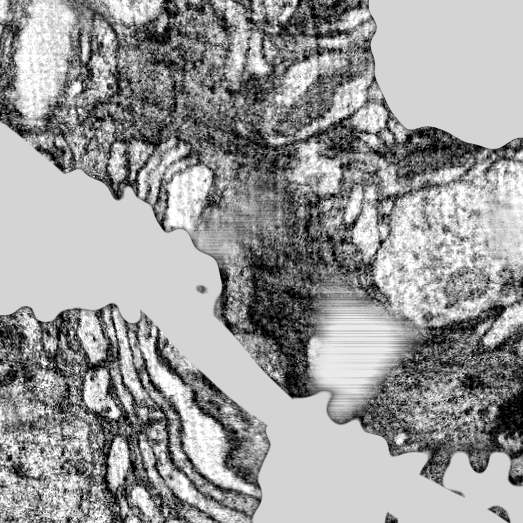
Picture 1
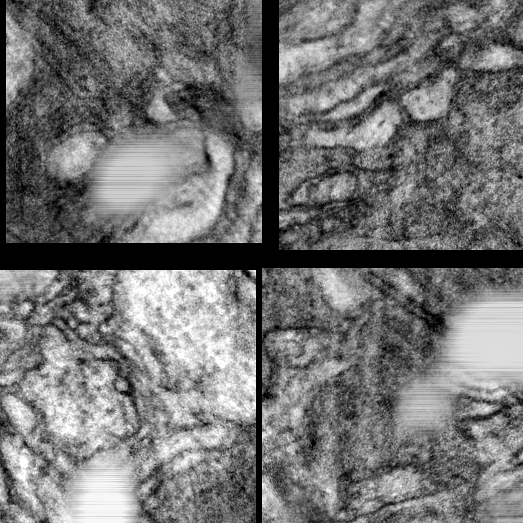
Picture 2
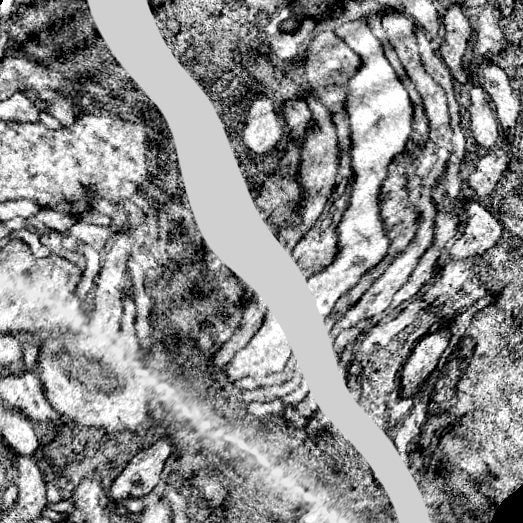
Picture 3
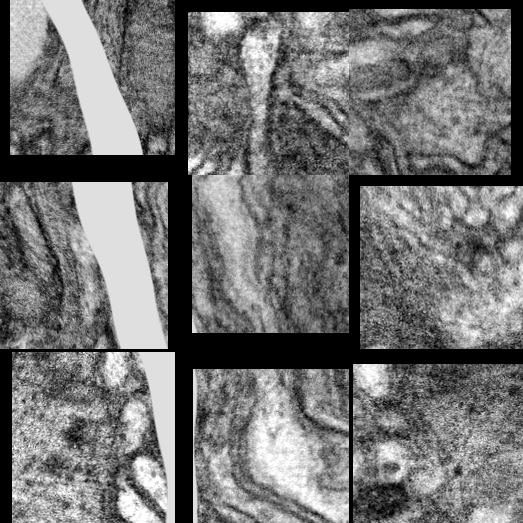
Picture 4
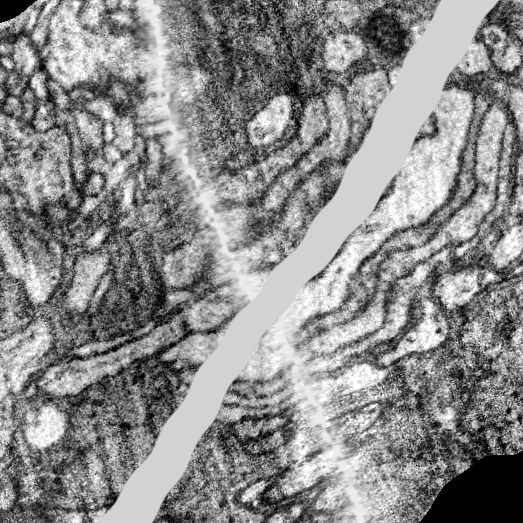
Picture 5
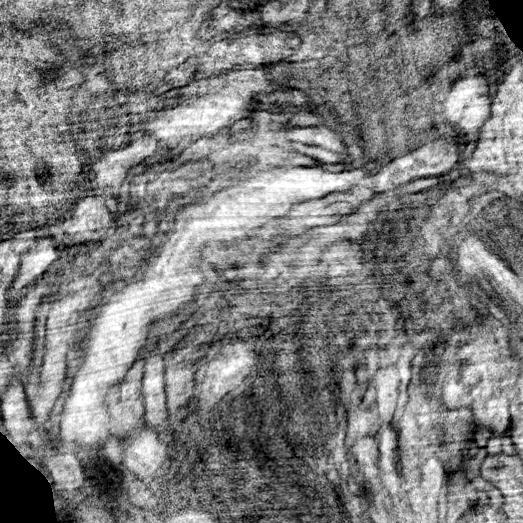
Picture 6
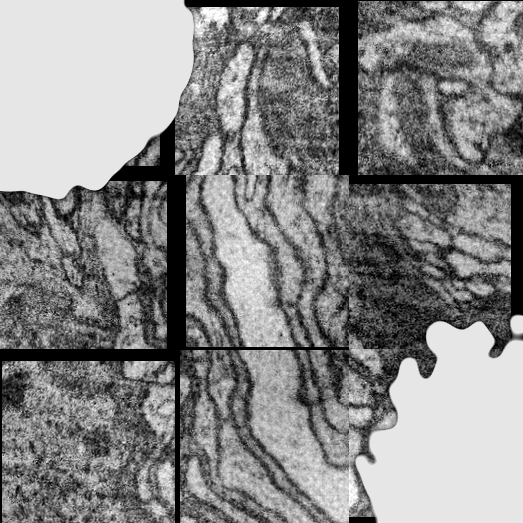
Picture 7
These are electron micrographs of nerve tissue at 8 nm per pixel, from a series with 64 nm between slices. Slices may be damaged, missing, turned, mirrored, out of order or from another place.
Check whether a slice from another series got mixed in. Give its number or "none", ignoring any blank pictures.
none

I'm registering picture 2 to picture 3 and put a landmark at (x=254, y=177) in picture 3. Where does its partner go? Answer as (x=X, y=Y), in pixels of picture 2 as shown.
(x=19, y=184)

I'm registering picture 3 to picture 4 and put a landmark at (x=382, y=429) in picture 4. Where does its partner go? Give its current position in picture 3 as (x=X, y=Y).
(x=270, y=67)

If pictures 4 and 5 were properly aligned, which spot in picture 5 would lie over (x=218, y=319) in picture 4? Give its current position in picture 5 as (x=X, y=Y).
(x=381, y=304)

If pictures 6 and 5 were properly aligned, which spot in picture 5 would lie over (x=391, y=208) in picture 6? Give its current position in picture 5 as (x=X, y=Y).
(x=117, y=323)

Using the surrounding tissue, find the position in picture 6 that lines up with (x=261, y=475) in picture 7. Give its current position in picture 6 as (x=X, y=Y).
(x=72, y=346)

